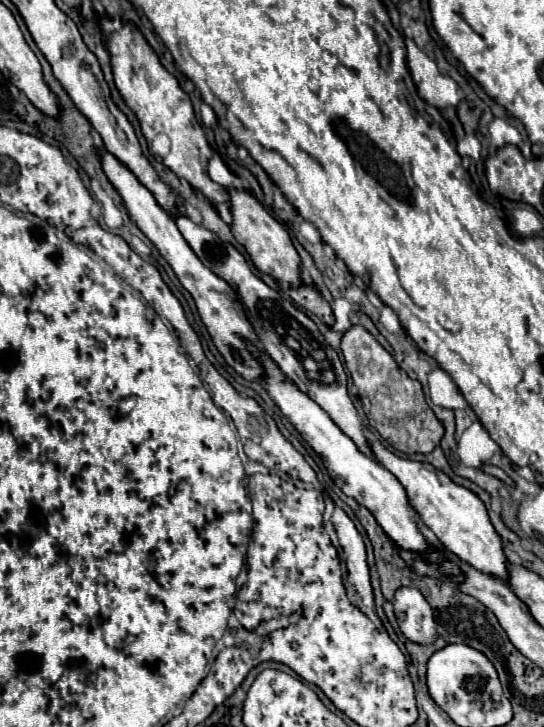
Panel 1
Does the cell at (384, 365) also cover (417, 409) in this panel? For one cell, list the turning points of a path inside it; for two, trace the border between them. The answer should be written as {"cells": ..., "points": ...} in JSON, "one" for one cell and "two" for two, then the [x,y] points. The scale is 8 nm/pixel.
{"cells":"one","points":[[416,409]]}

